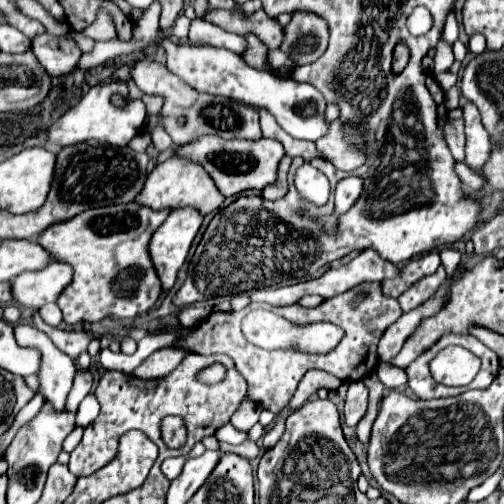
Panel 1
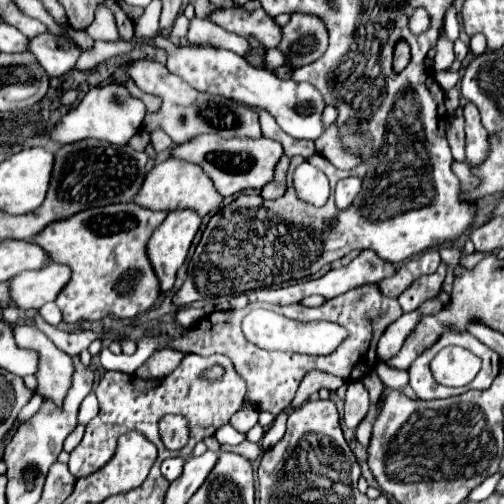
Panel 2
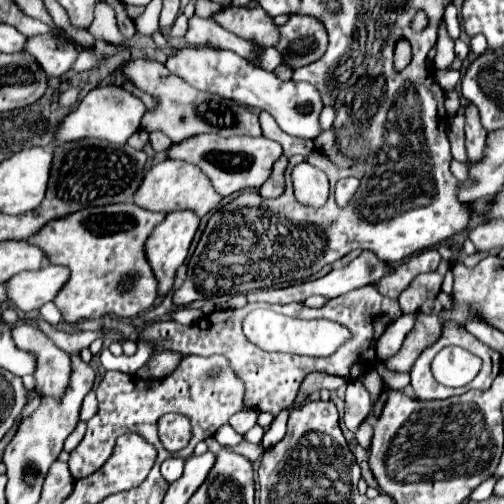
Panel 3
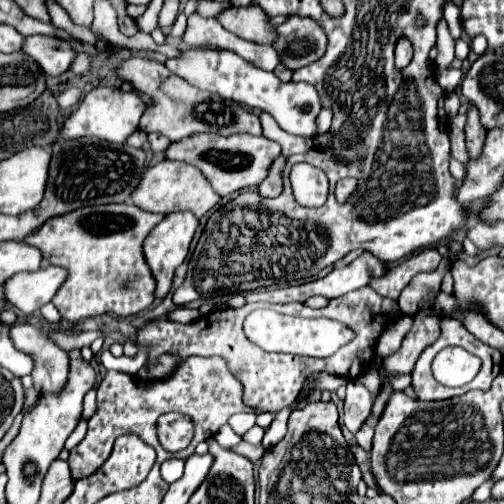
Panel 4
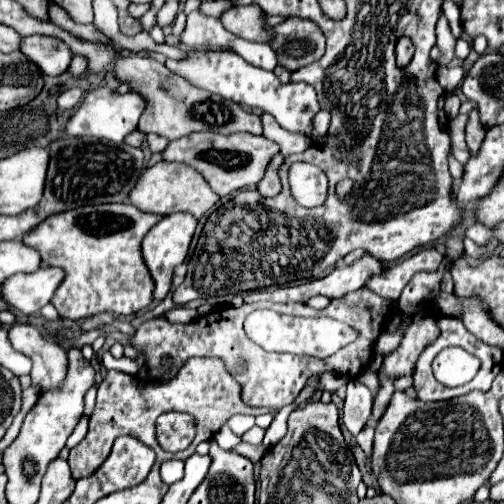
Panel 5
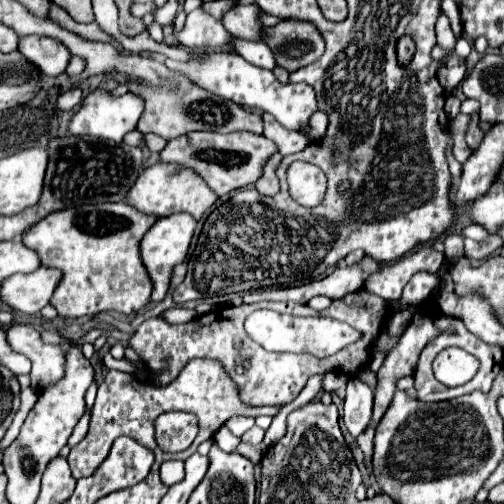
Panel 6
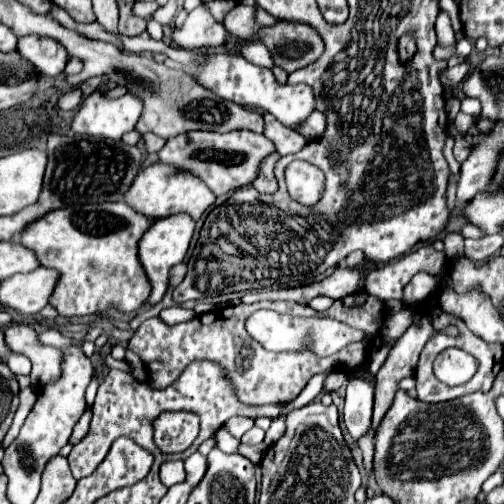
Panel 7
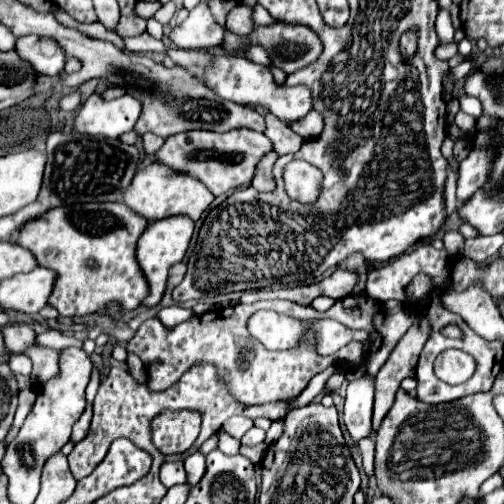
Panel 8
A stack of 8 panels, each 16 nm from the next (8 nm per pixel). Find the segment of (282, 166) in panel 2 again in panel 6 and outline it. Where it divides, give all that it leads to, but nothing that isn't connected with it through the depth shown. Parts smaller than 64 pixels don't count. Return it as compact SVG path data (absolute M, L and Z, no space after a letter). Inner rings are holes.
M280 154L272 156L272 160L268 160L268 168L264 168L264 178L260 178L256 182L256 190L262 196L274 196L274 194L278 194L280 182L278 182L278 176L276 176L276 168L278 168L280 162L282 162Z

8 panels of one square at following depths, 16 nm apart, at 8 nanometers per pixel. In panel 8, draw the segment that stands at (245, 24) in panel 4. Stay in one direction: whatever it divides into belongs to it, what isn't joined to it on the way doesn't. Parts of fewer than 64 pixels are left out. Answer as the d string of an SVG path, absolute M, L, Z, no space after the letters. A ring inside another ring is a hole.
M238 4L236 8L232 8L228 12L228 16L226 16L226 28L232 34L238 34L238 36L250 36L258 28L256 22L252 20L252 12L254 12L252 6Z

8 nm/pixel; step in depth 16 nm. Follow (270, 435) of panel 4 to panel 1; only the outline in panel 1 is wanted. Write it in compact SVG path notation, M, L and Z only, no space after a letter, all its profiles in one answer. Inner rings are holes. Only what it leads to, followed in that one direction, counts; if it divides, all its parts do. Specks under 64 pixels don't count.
M278 416L273 429L264 436L263 447L266 450L272 448L281 438L285 428L286 418L284 416Z

